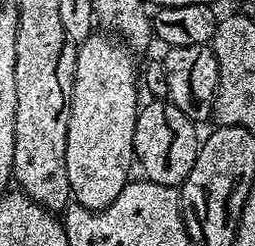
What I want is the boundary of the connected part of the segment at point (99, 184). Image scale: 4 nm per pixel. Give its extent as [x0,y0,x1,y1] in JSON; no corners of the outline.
[66,34,138,212]

